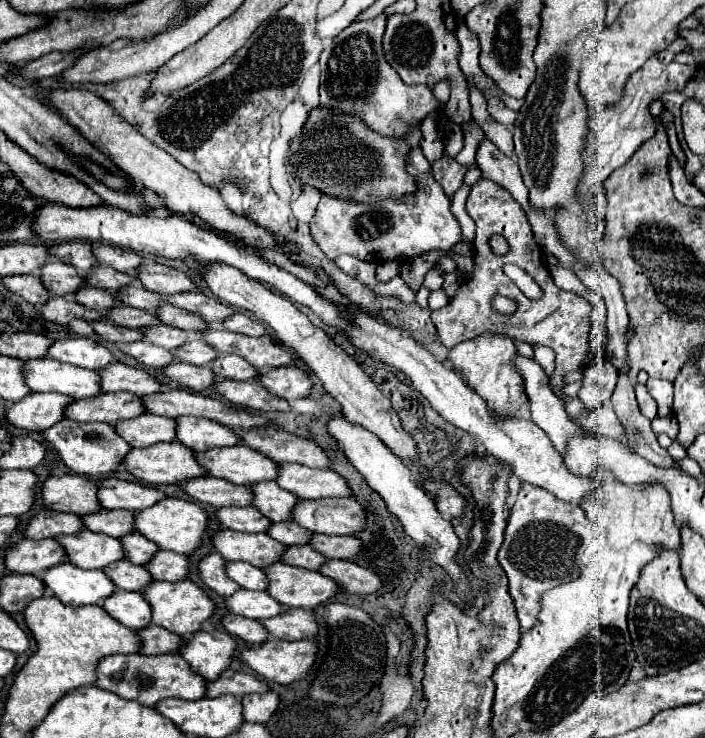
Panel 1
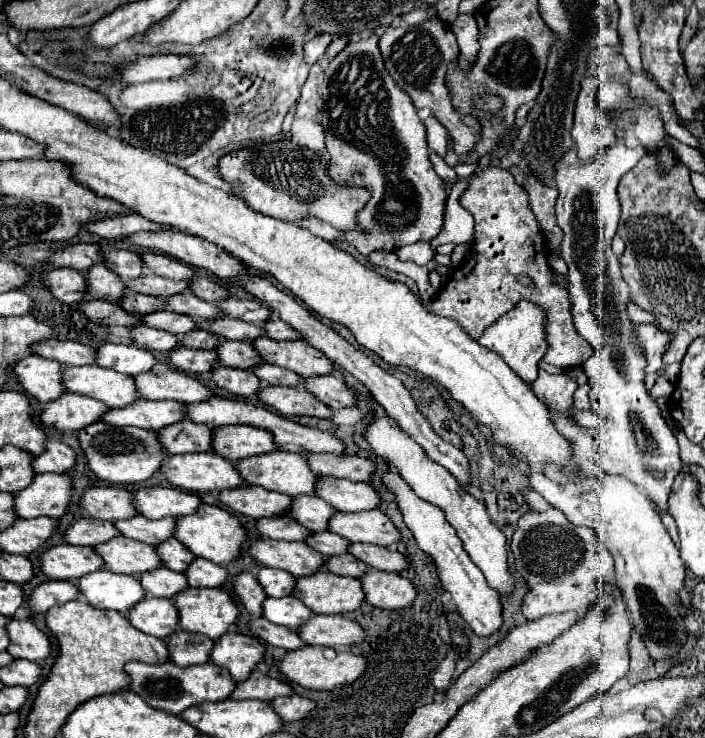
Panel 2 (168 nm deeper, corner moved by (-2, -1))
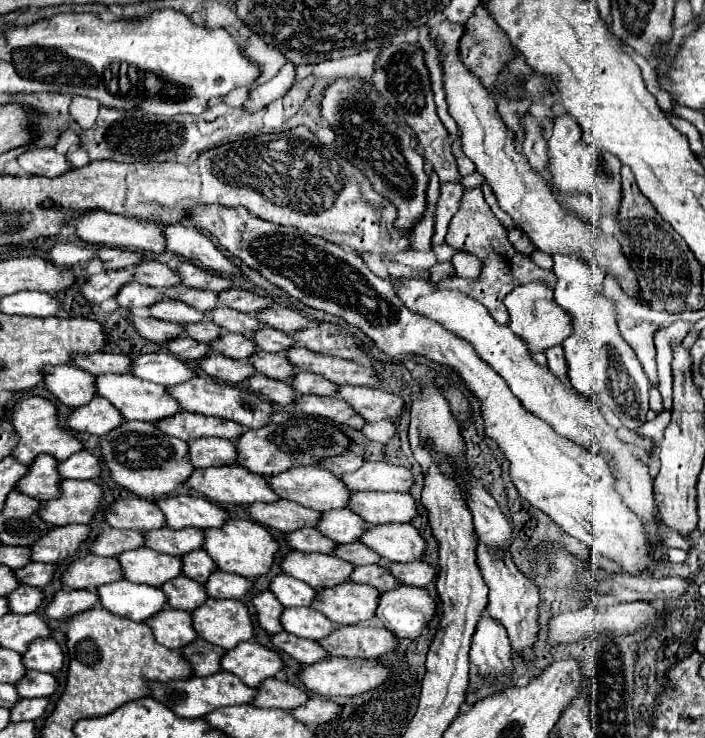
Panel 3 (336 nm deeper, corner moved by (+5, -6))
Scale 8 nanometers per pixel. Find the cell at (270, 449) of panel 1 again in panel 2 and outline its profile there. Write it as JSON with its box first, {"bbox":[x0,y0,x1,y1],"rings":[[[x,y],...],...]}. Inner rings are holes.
{"bbox":[308,453,376,483],"rings":[[[308,453],[310,467],[318,475],[330,475],[338,479],[350,479],[350,481],[362,481],[370,483],[376,465],[372,459],[362,459],[358,455],[332,455],[332,453]]]}

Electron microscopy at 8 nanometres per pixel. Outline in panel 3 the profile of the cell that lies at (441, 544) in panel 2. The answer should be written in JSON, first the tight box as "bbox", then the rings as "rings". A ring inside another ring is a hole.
{"bbox":[471,612,513,678],"rings":[[[483,612],[481,618],[471,642],[471,662],[477,666],[479,674],[487,678],[507,678],[513,672],[511,640],[503,624],[497,624],[487,612]]]}

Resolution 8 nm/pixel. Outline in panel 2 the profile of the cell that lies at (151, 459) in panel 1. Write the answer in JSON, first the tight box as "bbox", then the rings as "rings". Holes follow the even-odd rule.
{"bbox":[160,453,248,493],"rings":[[[218,453],[172,455],[162,463],[160,471],[174,487],[194,493],[216,493],[222,489],[248,487],[242,475],[238,475],[234,463]]]}

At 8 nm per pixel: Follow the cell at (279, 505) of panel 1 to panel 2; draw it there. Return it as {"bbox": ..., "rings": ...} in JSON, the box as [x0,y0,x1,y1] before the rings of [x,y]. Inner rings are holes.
{"bbox":[290,495,338,531],"rings":[[[298,495],[298,497],[294,497],[290,515],[312,531],[328,531],[328,519],[336,511],[338,509],[330,507],[330,503],[326,503],[324,499]]]}

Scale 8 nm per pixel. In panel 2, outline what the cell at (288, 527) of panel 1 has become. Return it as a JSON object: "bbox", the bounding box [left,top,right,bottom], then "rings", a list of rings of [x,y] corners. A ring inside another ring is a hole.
{"bbox":[306,531,350,557],"rings":[[[330,531],[314,533],[306,543],[310,547],[314,547],[316,551],[322,551],[328,557],[332,557],[332,555],[344,555],[344,553],[348,553],[348,547],[350,547],[350,541],[346,541],[340,535],[330,533]]]}

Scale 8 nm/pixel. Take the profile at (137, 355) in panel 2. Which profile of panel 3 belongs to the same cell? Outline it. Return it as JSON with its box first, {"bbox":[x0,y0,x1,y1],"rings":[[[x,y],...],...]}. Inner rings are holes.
{"bbox":[129,352,195,386],"rings":[[[157,352],[157,354],[143,354],[131,360],[129,374],[155,384],[173,386],[173,384],[191,380],[195,376],[195,366],[179,360],[173,354]]]}

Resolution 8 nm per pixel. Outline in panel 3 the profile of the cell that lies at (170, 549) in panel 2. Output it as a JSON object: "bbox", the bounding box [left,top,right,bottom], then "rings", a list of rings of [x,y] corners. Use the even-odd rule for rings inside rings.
{"bbox":[181,550,215,582],"rings":[[[195,550],[195,552],[189,552],[181,558],[183,562],[183,568],[181,572],[187,576],[187,578],[193,578],[195,582],[203,582],[209,572],[215,570],[215,562],[211,558],[207,558],[207,554],[203,550]]]}

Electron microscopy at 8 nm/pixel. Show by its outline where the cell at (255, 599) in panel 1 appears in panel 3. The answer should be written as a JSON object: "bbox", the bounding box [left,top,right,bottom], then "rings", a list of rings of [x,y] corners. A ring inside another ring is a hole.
{"bbox":[279,606,333,640],"rings":[[[303,606],[283,608],[279,622],[285,632],[299,636],[299,638],[307,638],[307,640],[321,640],[323,636],[327,636],[333,630],[331,620],[327,620],[317,610],[303,608]]]}

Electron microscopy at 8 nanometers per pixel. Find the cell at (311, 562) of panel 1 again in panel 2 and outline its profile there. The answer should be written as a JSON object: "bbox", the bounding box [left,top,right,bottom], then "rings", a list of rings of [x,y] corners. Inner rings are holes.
{"bbox":[326,555,368,577],"rings":[[[338,555],[338,557],[330,557],[326,561],[326,569],[330,573],[336,575],[348,575],[348,577],[362,577],[368,571],[368,565],[364,561],[360,561],[354,555]]]}

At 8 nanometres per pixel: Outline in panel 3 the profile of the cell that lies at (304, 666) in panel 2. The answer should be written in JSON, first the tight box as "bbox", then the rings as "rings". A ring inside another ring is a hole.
{"bbox":[297,656,387,698],"rings":[[[327,656],[315,664],[303,666],[297,674],[299,682],[313,694],[321,696],[321,698],[335,698],[335,696],[357,696],[363,692],[369,692],[371,688],[377,688],[379,684],[383,684],[383,680],[387,678],[387,668],[377,664],[377,660],[369,658],[337,658],[337,656]]]}

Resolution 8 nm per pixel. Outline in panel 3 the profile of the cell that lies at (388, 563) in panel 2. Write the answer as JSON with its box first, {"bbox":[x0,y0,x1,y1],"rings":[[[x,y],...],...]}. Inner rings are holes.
{"bbox":[379,560,435,588],"rings":[[[423,560],[407,562],[407,564],[395,564],[395,562],[379,562],[379,564],[385,564],[397,582],[409,586],[425,588],[435,578],[435,568]]]}

